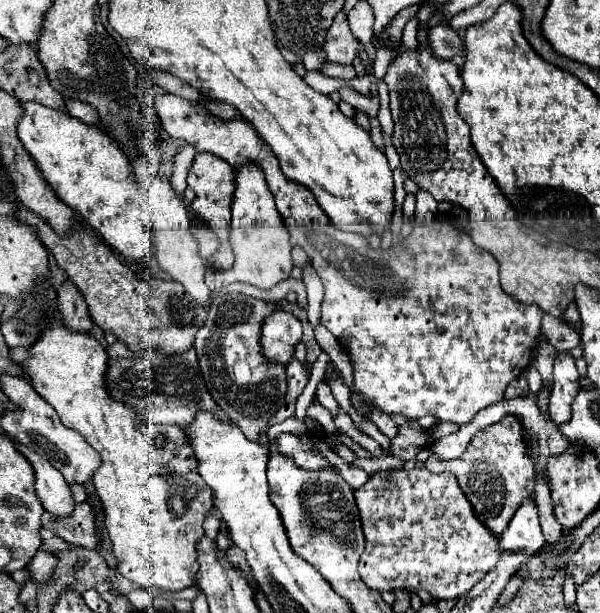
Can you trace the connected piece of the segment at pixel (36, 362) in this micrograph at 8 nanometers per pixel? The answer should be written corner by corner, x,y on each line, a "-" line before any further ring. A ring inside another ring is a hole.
25,299
21,303
29,309
43,309
47,315
43,337
29,347
31,357
21,365
27,369
33,389
51,403
57,411
61,423
69,429
75,429
83,435
83,439
99,453
103,459
101,467
93,475
93,485
99,493
105,511
105,527
113,541
113,553
119,561
117,569
123,577
133,581
145,589
165,589
165,591
181,591
185,587
195,585
195,577
199,571
195,543
203,537
203,519
213,507
211,489
203,483
203,477
197,473
197,461
193,455
187,437
177,425
143,425
143,419
127,405
113,401
103,389
105,379
103,371
107,371
107,351
87,333
69,331
57,309
49,307
43,301

